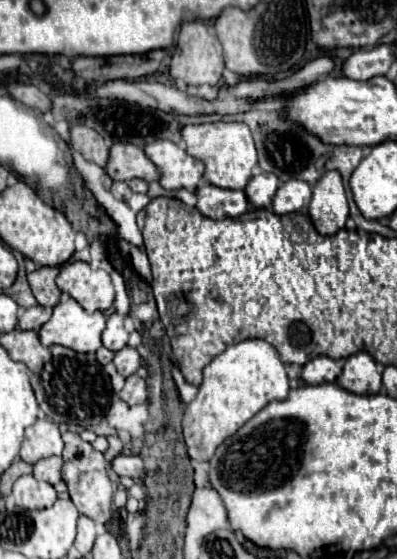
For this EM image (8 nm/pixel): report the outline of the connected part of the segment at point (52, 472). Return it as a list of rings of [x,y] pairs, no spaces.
[[[59,456],[43,458],[33,466],[33,476],[37,480],[43,480],[43,482],[49,482],[51,486],[55,486],[61,482],[61,466],[63,466],[63,460]]]

